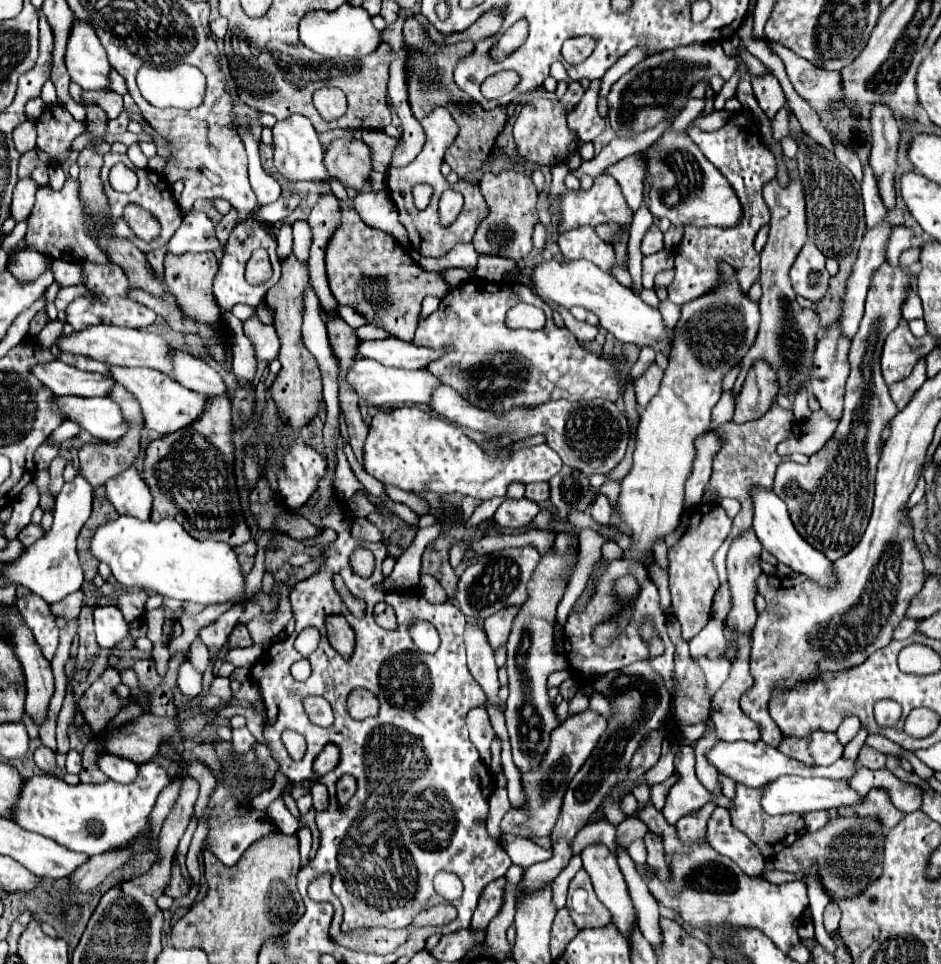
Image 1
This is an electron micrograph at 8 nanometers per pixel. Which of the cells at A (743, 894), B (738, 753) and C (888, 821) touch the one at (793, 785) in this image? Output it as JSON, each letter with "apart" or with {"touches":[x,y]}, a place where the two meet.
{"A":"apart","B":{"touches":[801,776]},"C":{"touches":[858,804]}}

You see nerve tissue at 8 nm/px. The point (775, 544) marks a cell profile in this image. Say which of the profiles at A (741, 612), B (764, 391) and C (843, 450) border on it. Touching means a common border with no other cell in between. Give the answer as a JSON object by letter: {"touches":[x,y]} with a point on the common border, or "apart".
{"A":{"touches":[757,537]},"B":"apart","C":{"touches":[797,530]}}

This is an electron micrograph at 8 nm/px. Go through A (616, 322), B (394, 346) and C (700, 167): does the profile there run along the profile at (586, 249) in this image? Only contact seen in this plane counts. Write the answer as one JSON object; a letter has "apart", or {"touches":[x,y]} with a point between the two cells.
{"A":{"touches":[589,261]},"B":"apart","C":"apart"}

